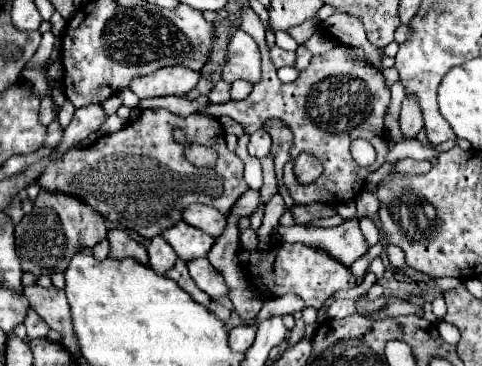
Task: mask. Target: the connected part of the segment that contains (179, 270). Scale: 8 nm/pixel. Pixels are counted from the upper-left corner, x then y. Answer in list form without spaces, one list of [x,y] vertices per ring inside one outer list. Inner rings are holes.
[[[178,258],[178,262],[174,264],[174,270],[168,270],[166,274],[164,274],[166,278],[170,278],[170,280],[174,280],[182,290],[186,290],[198,304],[202,304],[202,306],[210,306],[210,298],[208,298],[208,294],[206,292],[202,292],[196,284],[194,284],[194,280],[190,278],[190,274],[188,274],[188,266],[186,266],[186,262],[182,262],[180,258]]]

